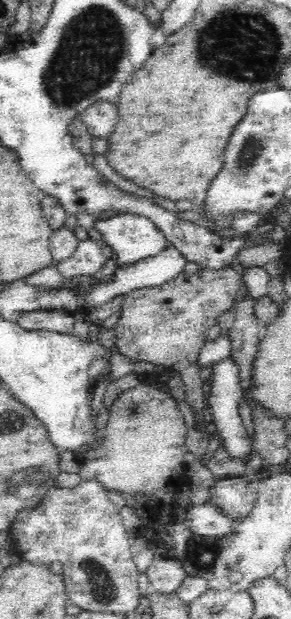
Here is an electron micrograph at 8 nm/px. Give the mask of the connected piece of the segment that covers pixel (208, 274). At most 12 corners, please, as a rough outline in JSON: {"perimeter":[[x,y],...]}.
{"perimeter":[[230,264],[123,294],[119,352],[206,408],[198,354],[243,287]]}

